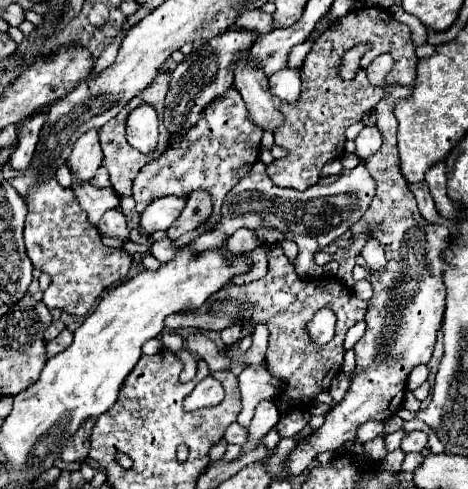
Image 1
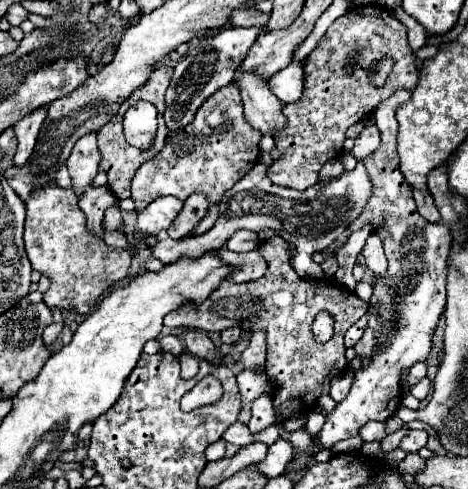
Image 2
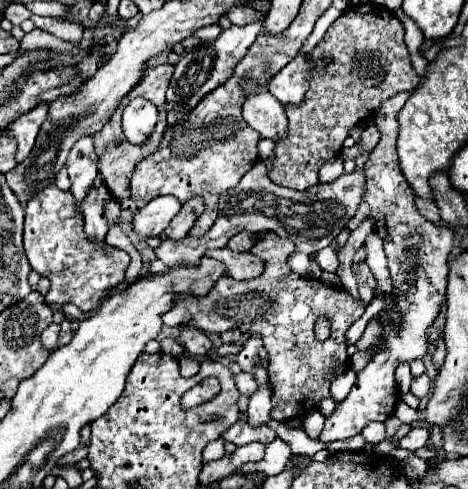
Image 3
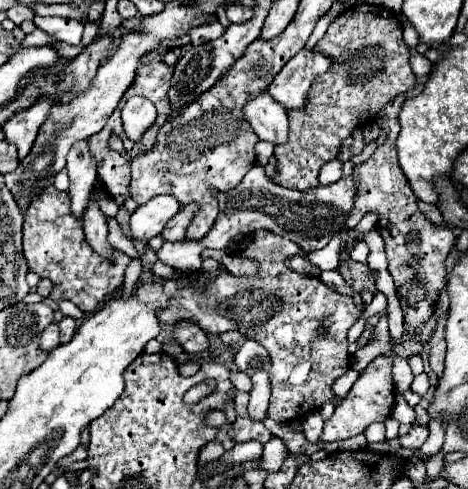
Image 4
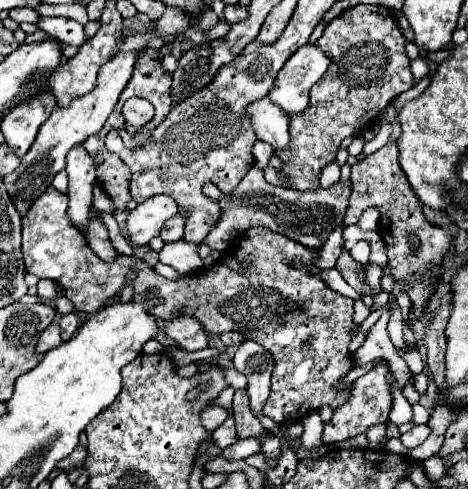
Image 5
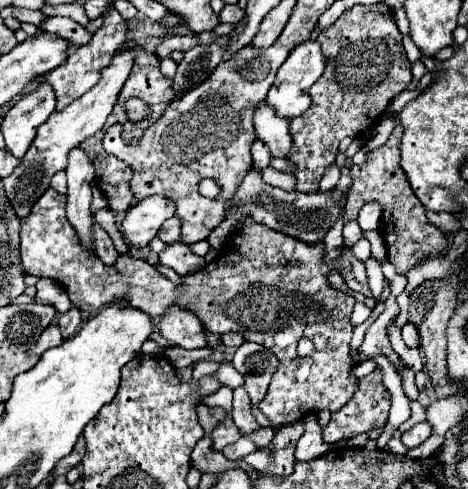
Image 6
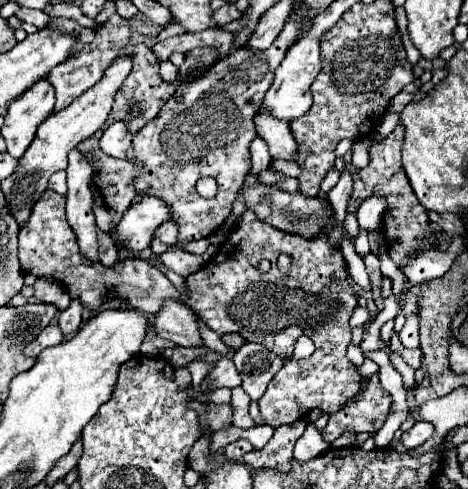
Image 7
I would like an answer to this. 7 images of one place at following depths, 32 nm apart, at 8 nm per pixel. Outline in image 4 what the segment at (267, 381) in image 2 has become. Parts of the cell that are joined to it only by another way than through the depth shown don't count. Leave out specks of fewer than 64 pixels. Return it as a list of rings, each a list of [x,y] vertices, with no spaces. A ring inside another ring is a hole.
[[[232,372],[230,374],[230,380],[236,386],[236,390],[244,390],[244,392],[250,392],[252,390],[252,380],[244,372]]]

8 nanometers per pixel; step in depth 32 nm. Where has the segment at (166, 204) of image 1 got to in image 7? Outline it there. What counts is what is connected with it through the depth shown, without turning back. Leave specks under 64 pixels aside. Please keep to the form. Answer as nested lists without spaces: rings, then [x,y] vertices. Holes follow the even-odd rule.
[[[148,196],[138,204],[132,204],[124,218],[118,222],[112,238],[120,240],[124,250],[144,250],[150,246],[156,228],[172,216],[168,206],[158,196]]]

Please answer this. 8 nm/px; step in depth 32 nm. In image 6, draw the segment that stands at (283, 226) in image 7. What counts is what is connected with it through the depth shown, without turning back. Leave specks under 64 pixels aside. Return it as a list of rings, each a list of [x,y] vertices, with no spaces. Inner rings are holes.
[[[250,170],[242,184],[240,190],[236,190],[230,206],[228,206],[228,216],[212,230],[210,236],[210,246],[216,250],[222,250],[224,244],[228,244],[228,240],[240,230],[240,226],[244,226],[244,222],[248,218],[254,218],[254,222],[264,224],[272,230],[284,232],[292,238],[304,240],[306,244],[318,244],[324,240],[326,232],[340,220],[340,212],[342,212],[342,204],[338,200],[332,198],[332,192],[316,192],[316,194],[302,194],[298,190],[286,192],[282,188],[274,188],[270,184],[266,184],[262,180],[262,174],[258,170]]]

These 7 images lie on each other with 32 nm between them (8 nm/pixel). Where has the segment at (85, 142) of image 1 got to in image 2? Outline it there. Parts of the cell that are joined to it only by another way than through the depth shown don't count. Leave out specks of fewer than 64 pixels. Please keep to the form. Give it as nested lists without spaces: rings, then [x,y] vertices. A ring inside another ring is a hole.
[[[96,132],[82,136],[74,148],[66,166],[72,176],[72,190],[80,196],[80,192],[94,180],[100,164],[100,150],[96,144]]]

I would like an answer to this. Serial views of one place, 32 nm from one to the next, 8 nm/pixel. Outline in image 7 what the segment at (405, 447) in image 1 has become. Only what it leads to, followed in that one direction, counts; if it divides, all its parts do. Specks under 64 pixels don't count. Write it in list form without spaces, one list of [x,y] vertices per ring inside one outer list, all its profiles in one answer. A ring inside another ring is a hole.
[[[418,422],[418,424],[414,424],[408,432],[402,434],[402,444],[404,444],[408,450],[412,450],[412,448],[422,446],[432,434],[434,434],[432,424],[428,424],[428,422]]]

